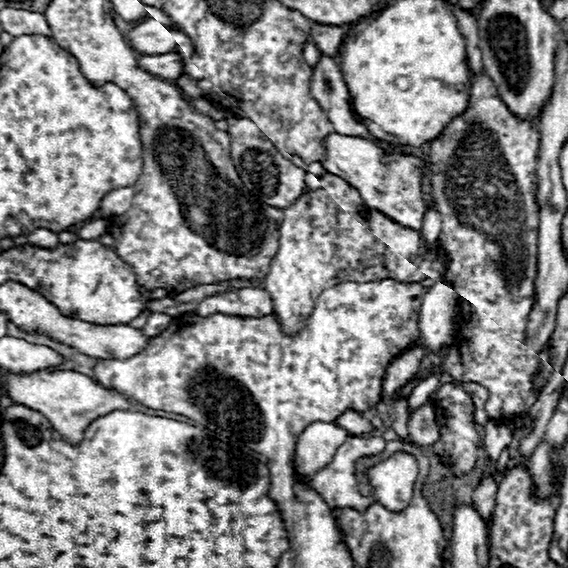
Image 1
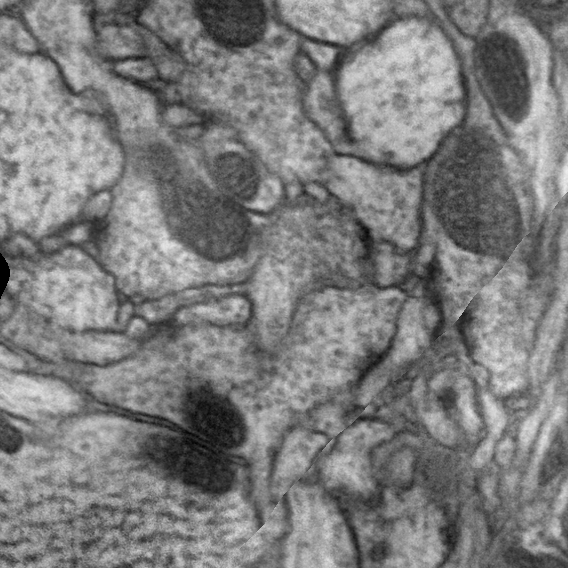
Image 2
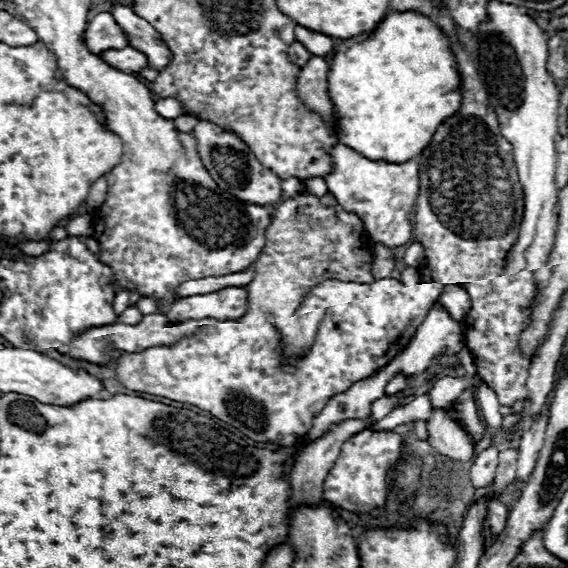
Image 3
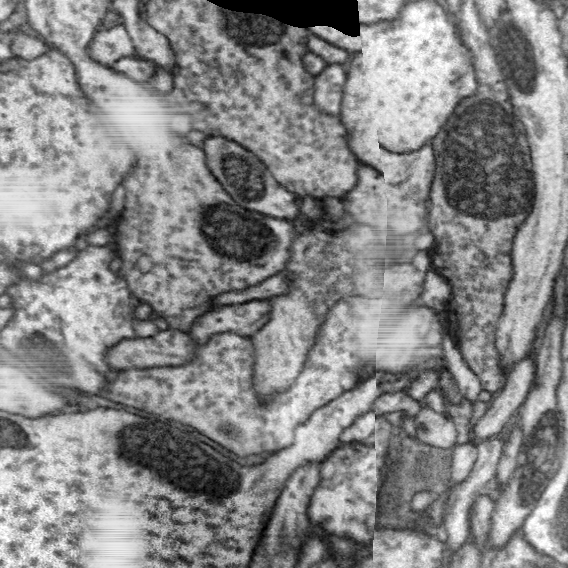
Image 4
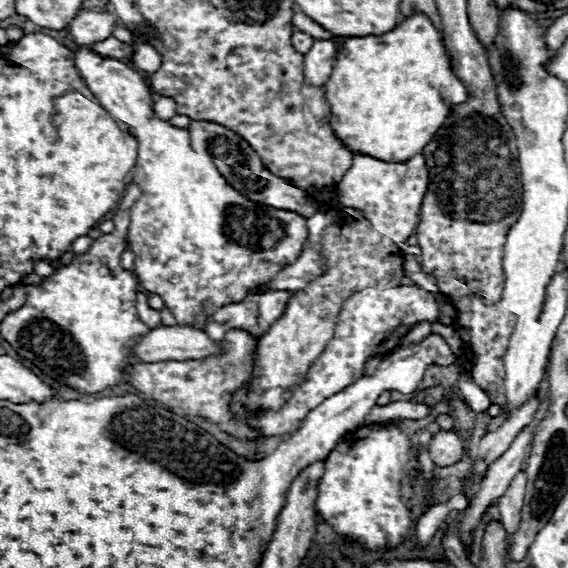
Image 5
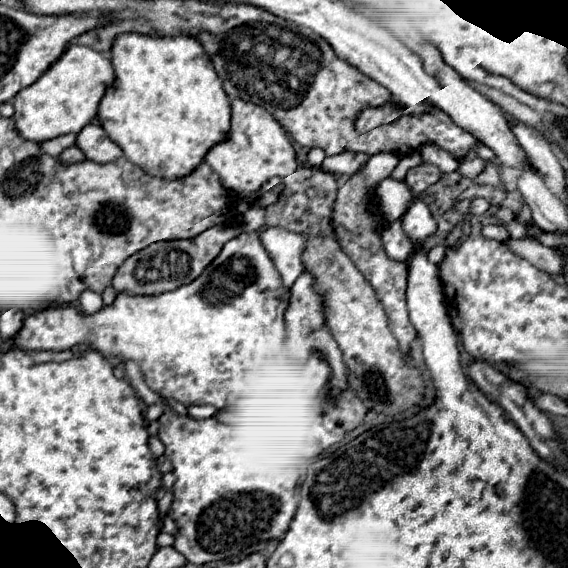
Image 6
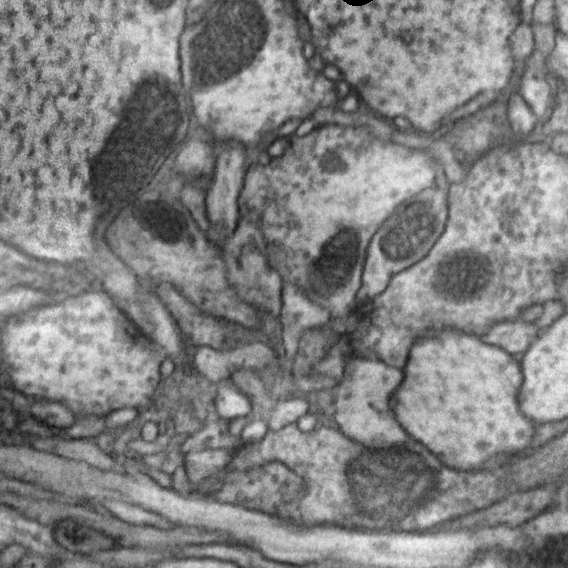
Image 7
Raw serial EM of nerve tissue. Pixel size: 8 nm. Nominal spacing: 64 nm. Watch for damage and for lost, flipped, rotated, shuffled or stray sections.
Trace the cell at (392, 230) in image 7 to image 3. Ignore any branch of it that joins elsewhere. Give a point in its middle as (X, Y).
(227, 158)

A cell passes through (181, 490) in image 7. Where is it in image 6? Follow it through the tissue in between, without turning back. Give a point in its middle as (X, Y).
(480, 150)

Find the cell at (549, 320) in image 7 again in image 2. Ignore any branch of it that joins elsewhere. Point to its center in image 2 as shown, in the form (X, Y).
(324, 55)

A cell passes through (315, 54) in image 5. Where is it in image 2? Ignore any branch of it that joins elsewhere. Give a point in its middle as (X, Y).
(321, 106)

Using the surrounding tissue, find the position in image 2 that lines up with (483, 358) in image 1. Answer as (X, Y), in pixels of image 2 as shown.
(486, 338)

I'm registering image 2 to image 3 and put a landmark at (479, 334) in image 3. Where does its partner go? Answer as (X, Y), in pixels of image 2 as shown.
(475, 324)

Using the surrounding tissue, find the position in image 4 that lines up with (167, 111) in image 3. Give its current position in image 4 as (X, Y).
(184, 123)

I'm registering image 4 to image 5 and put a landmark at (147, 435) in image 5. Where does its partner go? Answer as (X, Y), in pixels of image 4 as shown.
(139, 444)

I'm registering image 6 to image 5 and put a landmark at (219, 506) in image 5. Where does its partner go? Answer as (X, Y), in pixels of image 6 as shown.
(450, 446)

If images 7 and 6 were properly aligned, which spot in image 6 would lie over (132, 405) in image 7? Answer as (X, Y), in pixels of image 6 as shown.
(483, 237)

